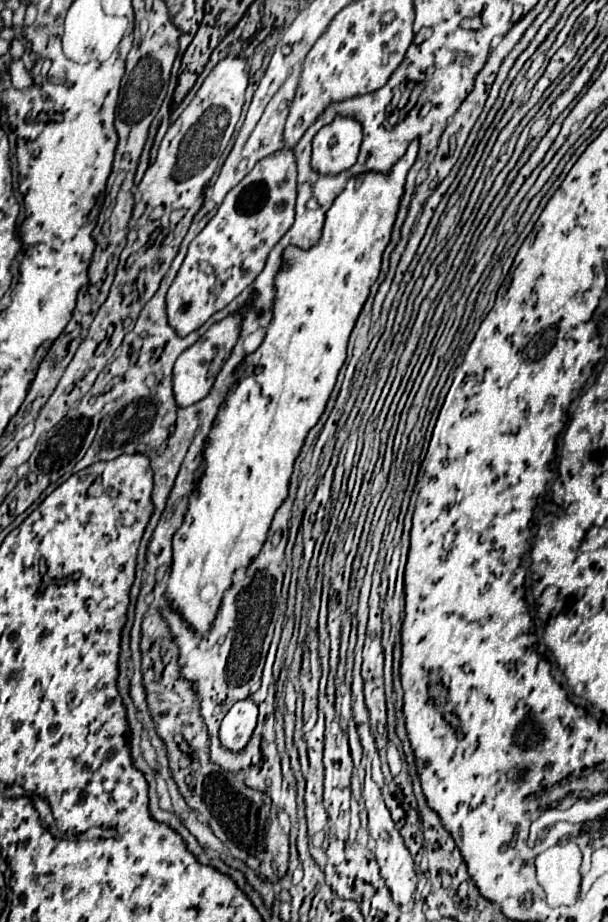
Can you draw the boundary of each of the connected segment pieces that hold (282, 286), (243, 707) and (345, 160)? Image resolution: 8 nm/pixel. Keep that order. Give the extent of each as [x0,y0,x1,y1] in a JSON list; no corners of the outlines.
[[164,139,420,633],[220,699,258,751],[312,115,362,175]]

